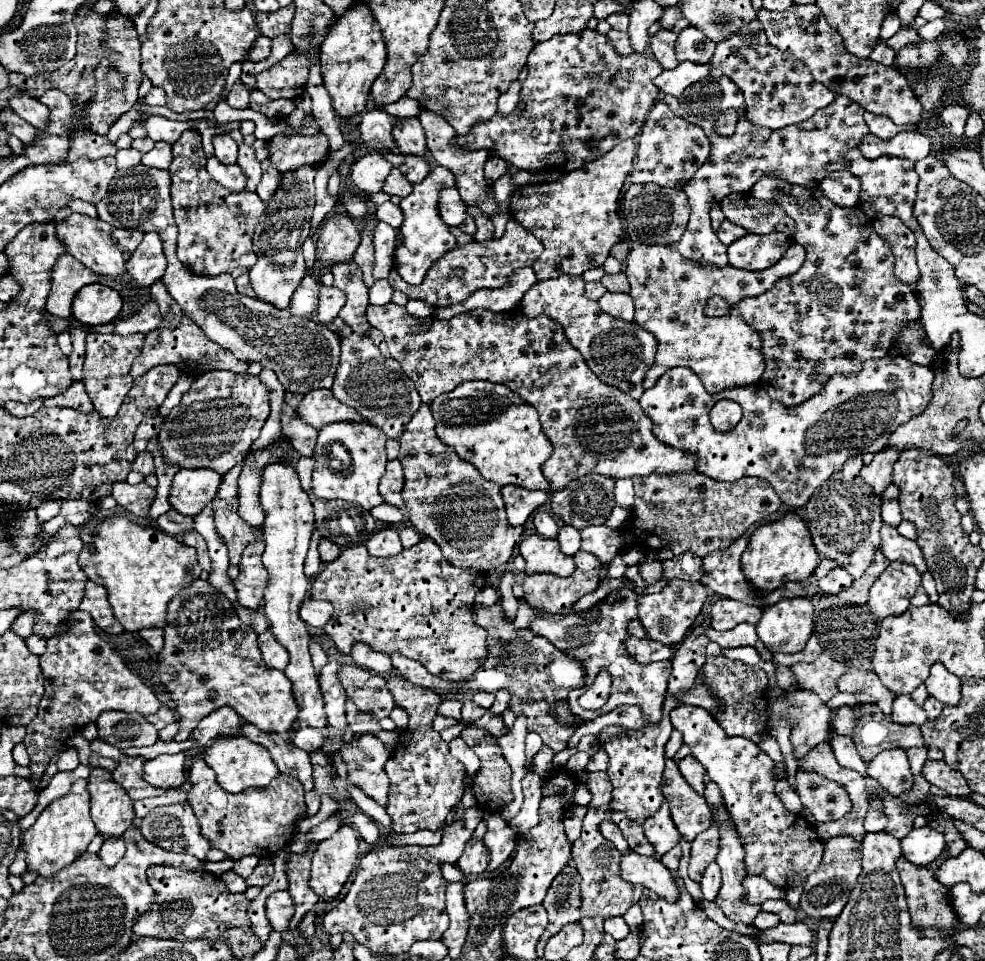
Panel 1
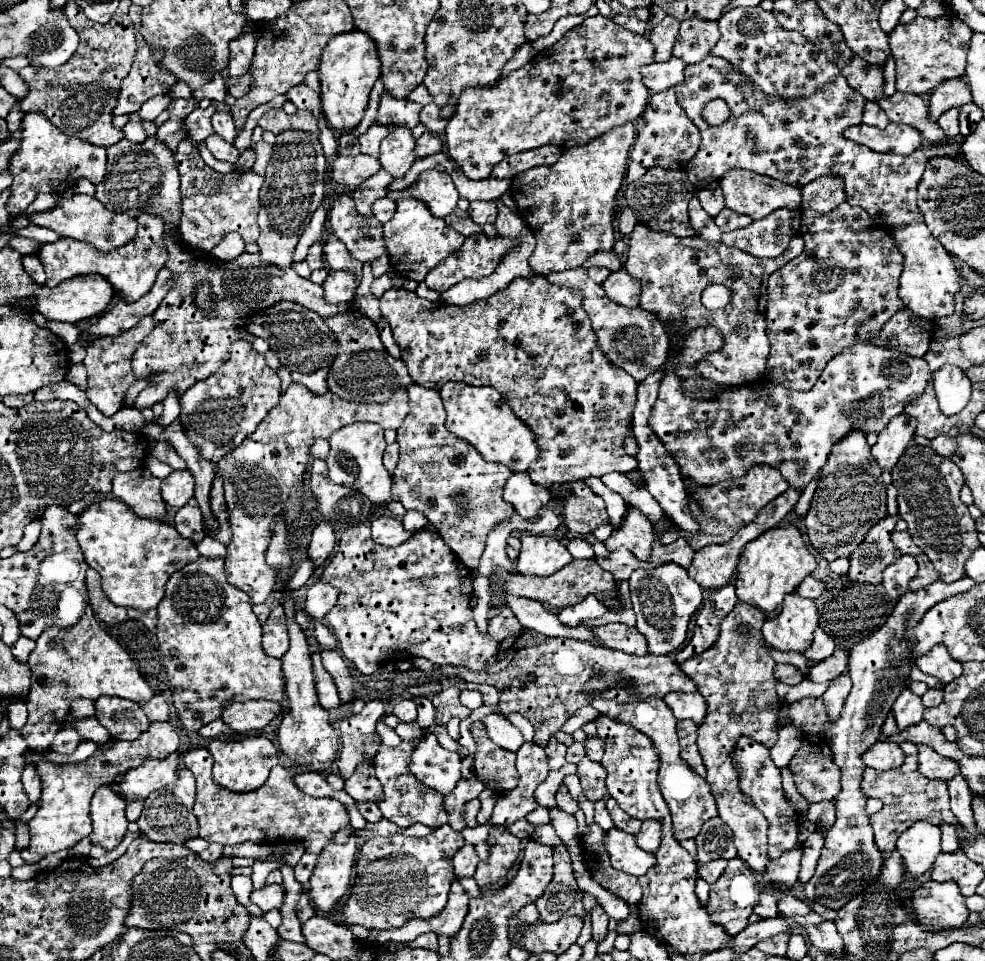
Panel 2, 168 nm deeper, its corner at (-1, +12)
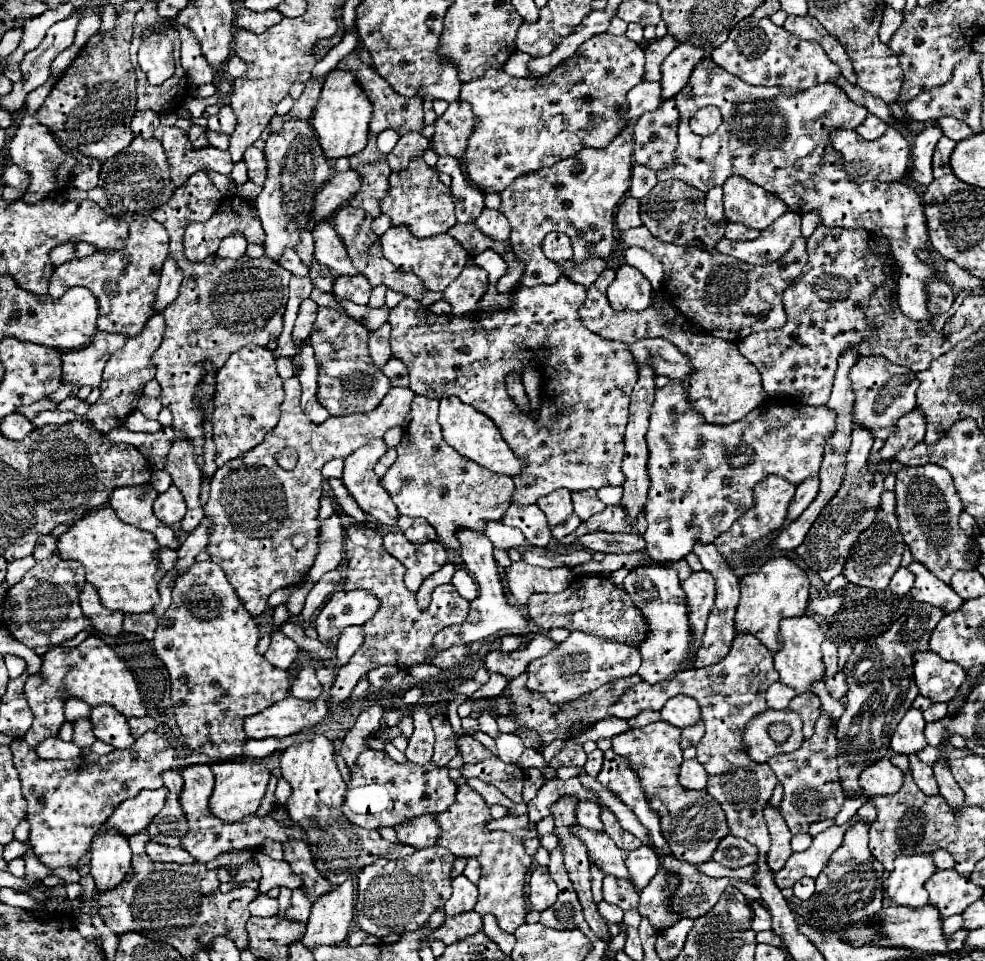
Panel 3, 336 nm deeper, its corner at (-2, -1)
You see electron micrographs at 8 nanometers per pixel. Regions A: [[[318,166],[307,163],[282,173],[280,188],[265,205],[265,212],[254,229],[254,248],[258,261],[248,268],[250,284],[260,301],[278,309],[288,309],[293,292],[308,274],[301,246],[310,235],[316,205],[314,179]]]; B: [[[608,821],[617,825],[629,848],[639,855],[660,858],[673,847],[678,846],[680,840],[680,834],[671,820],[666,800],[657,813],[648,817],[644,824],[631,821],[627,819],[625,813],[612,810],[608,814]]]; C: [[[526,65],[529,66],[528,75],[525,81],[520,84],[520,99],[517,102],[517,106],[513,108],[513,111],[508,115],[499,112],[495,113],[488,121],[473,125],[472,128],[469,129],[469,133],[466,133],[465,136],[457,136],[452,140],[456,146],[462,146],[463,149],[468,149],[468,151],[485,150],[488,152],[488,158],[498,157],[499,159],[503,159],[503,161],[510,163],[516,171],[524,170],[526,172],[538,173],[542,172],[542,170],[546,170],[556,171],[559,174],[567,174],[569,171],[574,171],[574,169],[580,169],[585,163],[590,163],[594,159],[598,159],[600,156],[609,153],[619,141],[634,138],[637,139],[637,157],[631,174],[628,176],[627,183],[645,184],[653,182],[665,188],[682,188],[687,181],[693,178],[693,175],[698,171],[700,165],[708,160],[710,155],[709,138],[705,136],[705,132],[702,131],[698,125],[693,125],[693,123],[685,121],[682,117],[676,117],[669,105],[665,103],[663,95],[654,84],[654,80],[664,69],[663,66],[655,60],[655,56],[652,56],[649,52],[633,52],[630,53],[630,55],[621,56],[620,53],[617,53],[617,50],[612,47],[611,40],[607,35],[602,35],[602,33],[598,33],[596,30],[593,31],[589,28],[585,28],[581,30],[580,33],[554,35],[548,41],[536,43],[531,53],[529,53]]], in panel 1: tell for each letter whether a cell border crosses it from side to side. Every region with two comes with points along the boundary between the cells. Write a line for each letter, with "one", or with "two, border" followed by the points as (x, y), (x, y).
A: one
B: two, border (642, 824), (644, 837), (652, 846), (654, 855)
C: two, border (662, 98), (650, 108), (636, 136), (637, 138)

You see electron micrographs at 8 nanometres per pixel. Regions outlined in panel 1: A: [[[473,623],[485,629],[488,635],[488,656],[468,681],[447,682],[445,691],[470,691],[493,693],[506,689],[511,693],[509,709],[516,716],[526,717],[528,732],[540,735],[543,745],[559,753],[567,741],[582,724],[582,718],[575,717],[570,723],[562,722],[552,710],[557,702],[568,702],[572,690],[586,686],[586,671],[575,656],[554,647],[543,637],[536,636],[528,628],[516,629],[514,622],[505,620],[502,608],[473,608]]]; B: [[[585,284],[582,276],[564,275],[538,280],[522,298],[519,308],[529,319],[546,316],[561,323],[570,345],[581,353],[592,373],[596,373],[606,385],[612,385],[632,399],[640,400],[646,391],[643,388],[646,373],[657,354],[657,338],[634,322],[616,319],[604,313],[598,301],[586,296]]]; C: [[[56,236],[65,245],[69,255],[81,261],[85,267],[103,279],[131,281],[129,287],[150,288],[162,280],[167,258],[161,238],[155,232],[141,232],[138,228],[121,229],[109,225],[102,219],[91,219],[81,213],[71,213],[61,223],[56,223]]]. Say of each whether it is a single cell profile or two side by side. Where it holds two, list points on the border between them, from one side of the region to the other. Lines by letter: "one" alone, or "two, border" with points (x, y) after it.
A: one
B: one
C: two, border (144, 232), (138, 245), (124, 263), (125, 276)

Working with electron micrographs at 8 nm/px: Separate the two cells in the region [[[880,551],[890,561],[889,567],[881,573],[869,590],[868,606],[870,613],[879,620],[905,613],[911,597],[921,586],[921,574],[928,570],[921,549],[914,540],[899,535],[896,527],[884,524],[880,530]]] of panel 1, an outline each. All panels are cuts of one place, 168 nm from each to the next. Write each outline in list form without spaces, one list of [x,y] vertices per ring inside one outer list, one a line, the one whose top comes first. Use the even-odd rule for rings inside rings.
[[[884,524],[880,530],[880,551],[890,562],[907,563],[919,570],[919,574],[928,570],[921,549],[914,540],[899,535],[896,527]]]
[[[890,562],[889,567],[881,573],[877,581],[873,583],[869,590],[868,606],[870,613],[879,620],[886,617],[898,616],[905,613],[910,606],[911,597],[916,593],[917,588],[921,586],[921,574],[913,565],[907,563]]]

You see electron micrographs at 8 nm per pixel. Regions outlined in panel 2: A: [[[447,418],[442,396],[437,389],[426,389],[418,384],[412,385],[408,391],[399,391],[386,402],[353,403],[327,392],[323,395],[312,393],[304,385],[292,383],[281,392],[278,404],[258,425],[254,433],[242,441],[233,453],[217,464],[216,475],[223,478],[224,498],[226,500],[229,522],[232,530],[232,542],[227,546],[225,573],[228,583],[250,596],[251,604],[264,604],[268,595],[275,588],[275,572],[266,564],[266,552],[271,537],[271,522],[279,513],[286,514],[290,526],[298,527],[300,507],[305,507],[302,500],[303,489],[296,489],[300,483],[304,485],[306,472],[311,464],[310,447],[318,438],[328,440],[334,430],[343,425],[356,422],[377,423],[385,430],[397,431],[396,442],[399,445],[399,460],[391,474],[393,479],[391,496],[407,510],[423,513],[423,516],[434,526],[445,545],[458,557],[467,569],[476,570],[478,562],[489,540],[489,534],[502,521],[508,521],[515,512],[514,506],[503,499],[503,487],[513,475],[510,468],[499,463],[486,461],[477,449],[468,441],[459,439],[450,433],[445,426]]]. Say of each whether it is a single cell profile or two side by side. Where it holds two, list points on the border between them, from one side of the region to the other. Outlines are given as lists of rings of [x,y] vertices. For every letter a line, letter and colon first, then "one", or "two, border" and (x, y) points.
A: two, border (407, 391), (409, 410), (395, 429)

